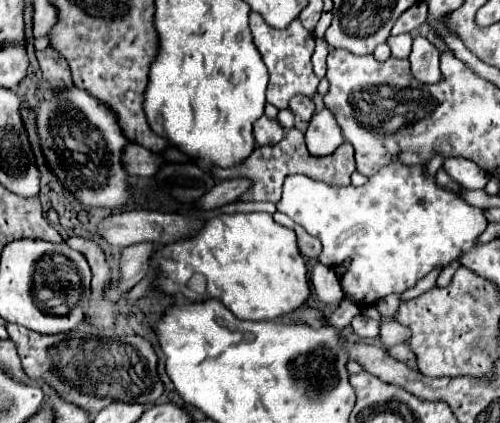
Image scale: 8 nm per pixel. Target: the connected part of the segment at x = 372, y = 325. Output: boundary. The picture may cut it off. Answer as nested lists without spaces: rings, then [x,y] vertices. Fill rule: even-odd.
[[[357,314],[353,318],[351,326],[353,326],[355,334],[361,336],[361,338],[377,338],[379,336],[379,328],[381,328],[381,322],[379,320],[373,320],[373,318],[365,316],[365,314]]]

